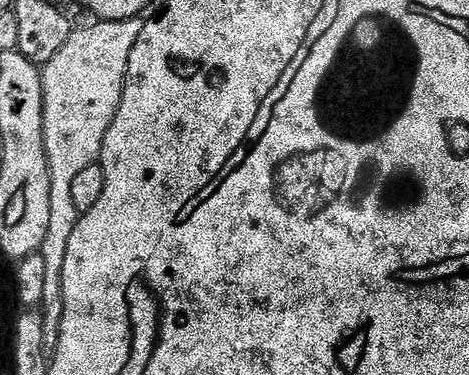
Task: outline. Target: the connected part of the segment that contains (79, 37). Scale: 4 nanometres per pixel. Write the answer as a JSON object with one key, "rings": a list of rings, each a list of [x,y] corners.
{"rings":[[[140,17],[127,20],[92,23],[74,29],[62,50],[41,70],[43,80],[43,140],[47,148],[47,164],[51,176],[51,217],[47,223],[47,236],[39,253],[47,268],[46,286],[41,301],[43,320],[43,352],[49,359],[59,348],[59,332],[63,324],[63,260],[67,257],[67,243],[81,214],[75,208],[71,183],[83,168],[98,165],[111,120],[119,112],[125,87],[127,64],[131,48],[139,40],[145,22]]]}

